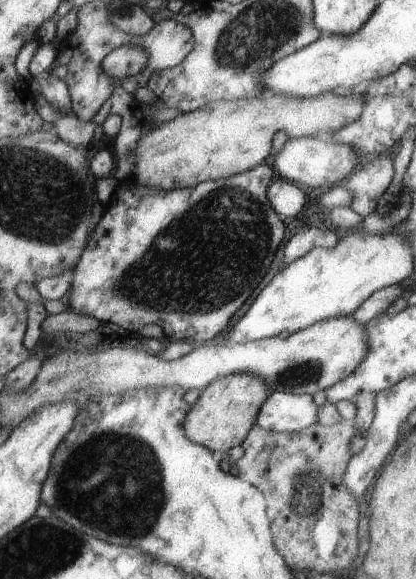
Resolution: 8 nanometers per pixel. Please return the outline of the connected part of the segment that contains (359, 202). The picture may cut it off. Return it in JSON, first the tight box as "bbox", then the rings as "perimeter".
{"bbox":[340,157,394,218],"perimeter":[[[385,157],[366,158],[353,175],[340,183],[349,190],[351,211],[362,218],[376,209],[377,198],[387,189],[394,176],[394,165]]]}

